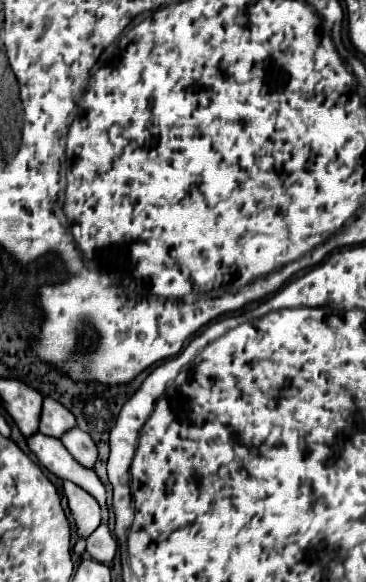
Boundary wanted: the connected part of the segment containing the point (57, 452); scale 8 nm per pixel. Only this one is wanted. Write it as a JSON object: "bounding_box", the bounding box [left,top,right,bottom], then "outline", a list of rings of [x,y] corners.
{"bounding_box":[27,432,107,524],"outline":[[[35,432],[33,436],[27,438],[27,446],[37,456],[37,460],[39,460],[39,464],[43,468],[47,468],[49,472],[53,472],[61,480],[75,482],[77,486],[81,486],[83,490],[87,490],[89,494],[93,494],[99,500],[99,504],[101,504],[101,522],[107,524],[105,486],[101,484],[101,480],[97,478],[97,474],[91,468],[79,464],[69,454],[69,450],[61,444],[59,438]]]}

